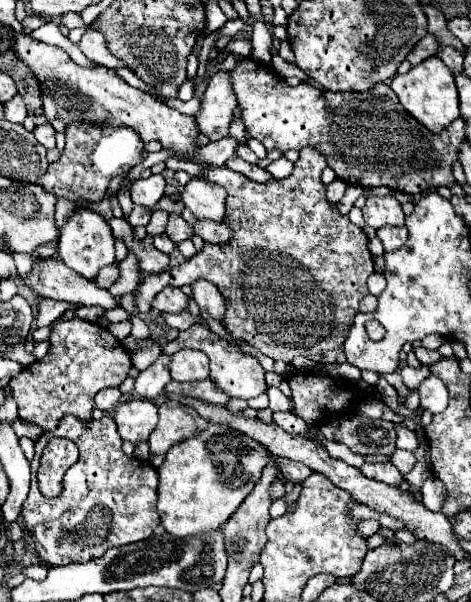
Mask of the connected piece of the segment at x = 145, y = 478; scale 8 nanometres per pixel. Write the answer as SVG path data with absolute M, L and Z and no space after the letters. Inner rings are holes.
M66 416L54 432L44 432L36 442L36 456L32 464L32 484L28 498L22 504L24 526L32 534L34 546L44 562L50 566L64 566L72 562L86 562L102 556L112 546L134 544L152 536L160 524L156 512L158 472L148 460L128 458L122 452L122 438L110 416L90 420L90 428L74 416ZM52 438L68 438L80 448L80 460L66 470L64 490L58 498L46 500L40 496L36 470L44 446Z

